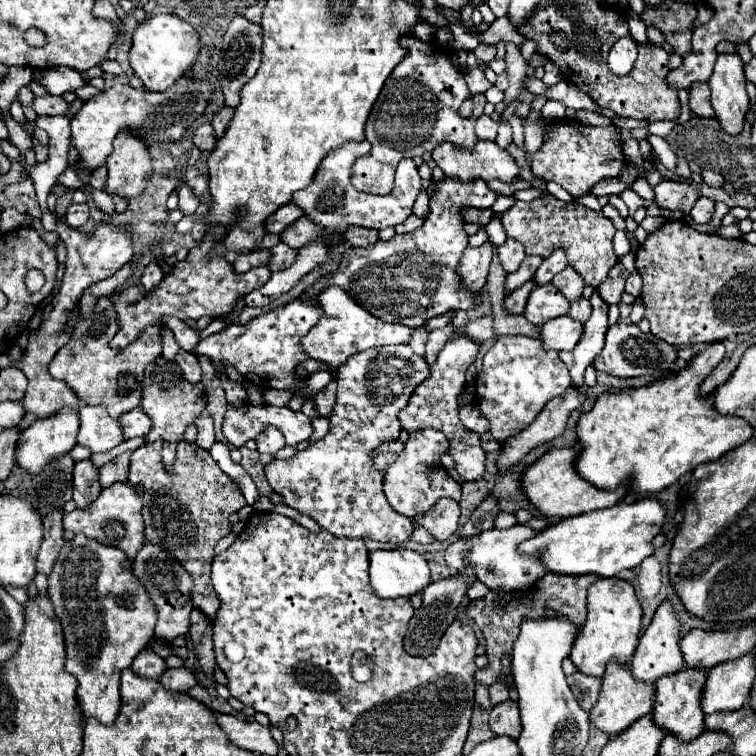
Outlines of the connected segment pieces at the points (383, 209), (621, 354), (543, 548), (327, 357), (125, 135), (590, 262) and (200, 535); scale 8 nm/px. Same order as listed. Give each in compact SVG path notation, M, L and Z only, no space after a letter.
M347 141L345 145L337 147L333 153L327 153L327 157L321 161L311 185L305 189L293 193L295 205L321 229L329 233L345 233L349 225L367 227L367 229L383 229L383 227L395 227L403 223L413 209L413 203L421 191L421 177L417 173L417 167L413 159L403 159L397 167L395 175L395 187L389 195L365 195L357 191L351 185L351 165L357 157L365 155L371 149L369 141Z
M611 325L605 337L603 351L595 357L593 367L597 371L607 371L615 377L639 377L639 375L653 375L659 377L673 369L673 363L677 359L677 347L667 345L665 341L657 339L651 333L641 333L637 325Z
M645 497L635 503L617 503L613 507L583 513L577 517L553 523L545 531L537 533L519 545L521 553L539 553L547 571L563 575L587 575L617 577L625 569L641 565L645 557L653 555L653 539L663 531L667 509L655 499Z
M325 287L317 295L317 305L321 305L323 315L319 323L301 339L301 347L305 349L307 357L325 363L329 369L341 367L347 357L361 353L371 347L381 347L381 345L399 345L399 343L409 343L413 329L399 325L399 323L385 323L373 315L369 315L357 301L353 301L343 289Z
M129 131L119 133L119 137L115 139L115 149L105 165L109 171L105 191L123 199L141 195L153 173L149 149L137 135Z
M547 191L535 201L515 201L503 215L501 223L507 231L507 237L517 239L527 255L549 257L555 249L563 249L567 255L567 265L573 267L585 281L585 285L597 289L611 267L617 263L617 255L613 251L613 235L615 227L611 219L607 219L601 211L593 211L575 201L563 203L549 195Z
M159 439L133 451L129 463L129 483L141 485L143 491L141 513L145 519L147 541L169 551L191 573L195 583L195 591L191 595L193 605L213 621L219 609L219 599L215 597L211 585L213 547L221 537L231 533L229 515L237 513L247 503L239 485L215 465L209 451L201 449L197 443L187 443L185 439L177 445L173 469L165 469L161 461Z

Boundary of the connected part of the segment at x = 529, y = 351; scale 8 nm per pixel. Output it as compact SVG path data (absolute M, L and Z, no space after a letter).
M523 335L497 337L495 345L483 357L483 369L475 379L477 405L481 415L491 423L491 435L505 443L509 437L521 433L521 429L533 423L533 417L553 397L559 397L571 385L569 371L555 351L545 351L539 339Z

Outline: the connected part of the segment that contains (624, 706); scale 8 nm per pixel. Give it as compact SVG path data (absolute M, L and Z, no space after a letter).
M611 661L603 675L603 687L599 693L599 701L589 711L591 721L603 733L607 733L609 737L615 737L615 735L623 733L639 717L647 715L649 709L653 709L653 683L645 685L643 681L637 681L633 675L629 675L629 665L617 665L615 661Z

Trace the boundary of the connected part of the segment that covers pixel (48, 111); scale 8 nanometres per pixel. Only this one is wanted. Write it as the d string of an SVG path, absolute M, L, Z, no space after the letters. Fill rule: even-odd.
M35 97L31 107L37 115L65 115L69 111L69 103L63 97Z

